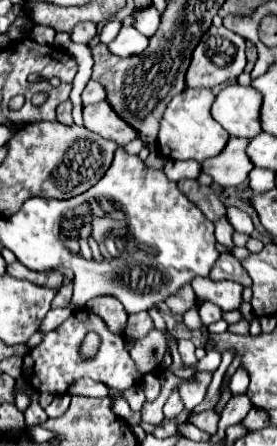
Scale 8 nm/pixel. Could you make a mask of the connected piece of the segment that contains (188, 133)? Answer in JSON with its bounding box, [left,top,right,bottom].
[157,89,229,163]

